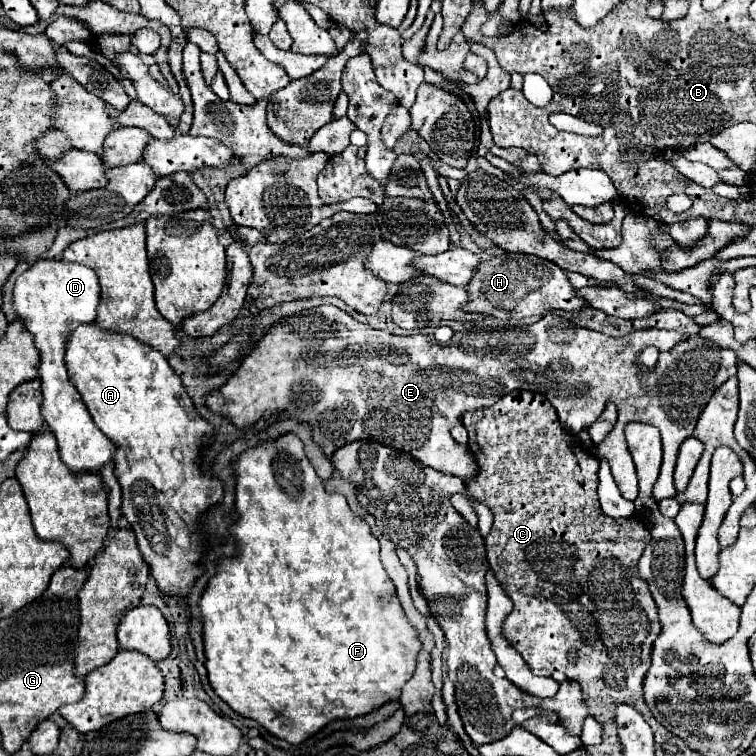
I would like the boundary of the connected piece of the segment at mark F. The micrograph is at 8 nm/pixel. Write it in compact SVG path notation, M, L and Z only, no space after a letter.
M295 435L279 437L277 441L267 441L255 449L245 451L235 461L237 473L237 495L235 505L239 513L239 521L231 527L231 533L237 537L241 555L239 559L223 559L217 567L215 577L209 581L199 607L203 613L203 639L205 639L205 655L207 655L207 671L209 683L213 691L239 715L249 717L263 725L273 737L285 739L293 745L303 743L305 739L319 733L333 719L353 719L367 715L389 701L399 701L401 687L413 677L417 653L421 649L421 641L417 637L415 627L407 621L405 611L397 599L395 585L387 577L383 563L379 559L379 541L371 533L371 527L349 509L343 495L327 493L323 489L323 481L317 477L313 465L307 461L303 453L303 443Z

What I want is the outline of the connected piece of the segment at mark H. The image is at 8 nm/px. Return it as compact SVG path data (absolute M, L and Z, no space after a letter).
M497 255L477 265L475 275L471 277L469 285L465 285L469 301L461 307L469 313L483 313L497 319L523 319L541 315L541 311L549 309L563 309L563 311L577 311L585 305L581 297L577 297L575 289L567 281L563 269L555 263L549 263L539 257L531 255Z

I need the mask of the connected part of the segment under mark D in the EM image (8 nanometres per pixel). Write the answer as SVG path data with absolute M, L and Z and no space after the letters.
M39 259L21 277L17 277L13 291L13 305L19 319L23 319L27 331L35 337L35 347L41 351L41 363L39 363L39 377L43 383L41 415L57 437L61 459L65 461L65 465L69 465L73 473L99 471L105 463L111 461L115 445L93 423L79 391L69 381L69 373L65 367L65 343L69 339L69 333L81 323L93 323L97 317L97 305L99 305L97 275L93 273L93 269L83 267L79 263Z

